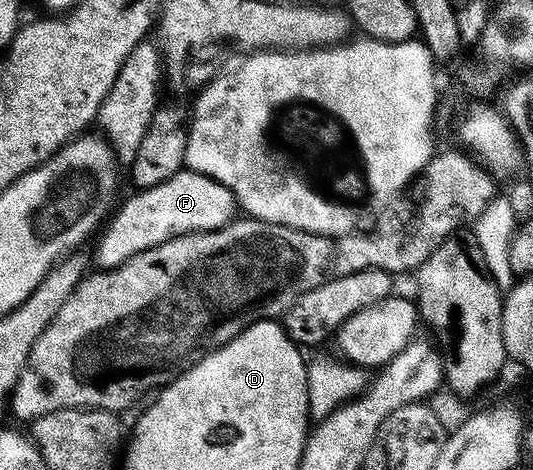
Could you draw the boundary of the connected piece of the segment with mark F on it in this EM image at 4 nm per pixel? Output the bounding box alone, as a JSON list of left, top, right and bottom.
[94,171,238,269]

